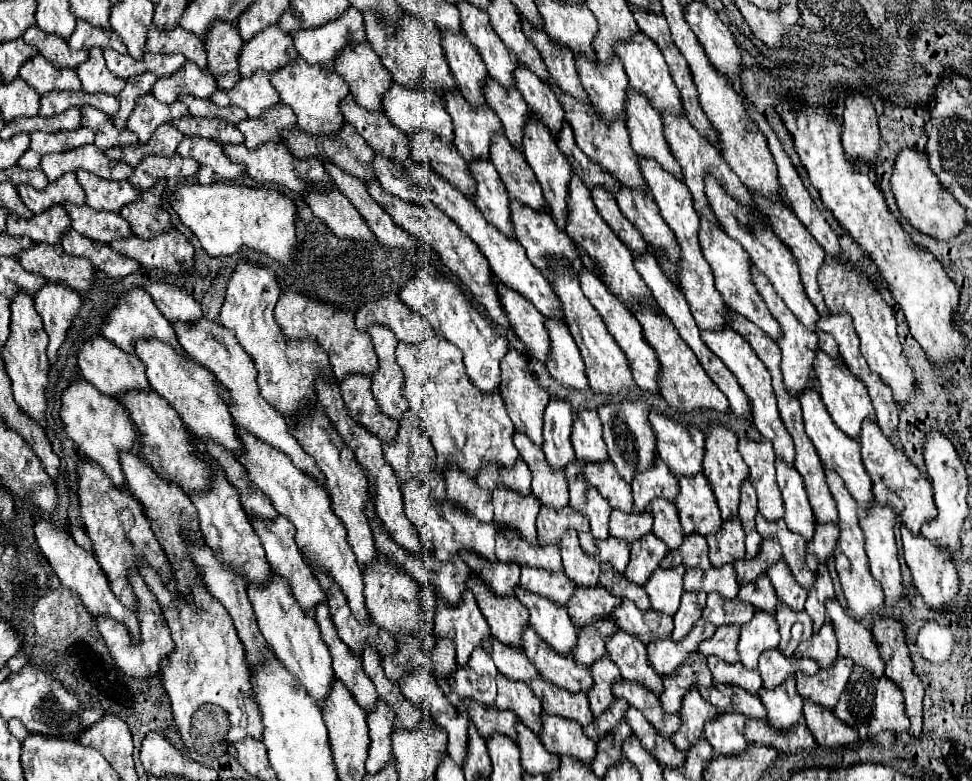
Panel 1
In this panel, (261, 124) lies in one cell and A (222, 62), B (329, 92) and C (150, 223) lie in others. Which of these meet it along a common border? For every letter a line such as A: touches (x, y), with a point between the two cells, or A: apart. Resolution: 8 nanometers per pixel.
A: apart
B: touches (291, 110)
C: apart

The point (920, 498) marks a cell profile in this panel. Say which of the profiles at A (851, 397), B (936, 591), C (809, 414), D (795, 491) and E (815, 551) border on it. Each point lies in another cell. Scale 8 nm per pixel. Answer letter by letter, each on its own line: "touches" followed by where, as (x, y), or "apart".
A: touches (861, 425)
B: touches (910, 529)
C: touches (866, 470)
D: apart
E: apart

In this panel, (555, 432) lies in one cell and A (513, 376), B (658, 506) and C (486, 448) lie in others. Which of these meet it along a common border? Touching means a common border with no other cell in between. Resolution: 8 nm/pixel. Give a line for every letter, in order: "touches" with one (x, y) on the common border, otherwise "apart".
A: touches (543, 421)
B: apart
C: apart

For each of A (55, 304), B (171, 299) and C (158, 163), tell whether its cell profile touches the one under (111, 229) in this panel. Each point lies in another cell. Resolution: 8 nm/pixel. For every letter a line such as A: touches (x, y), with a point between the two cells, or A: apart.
A: apart
B: apart
C: apart

